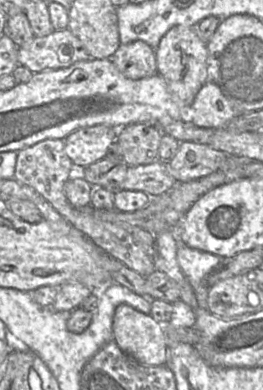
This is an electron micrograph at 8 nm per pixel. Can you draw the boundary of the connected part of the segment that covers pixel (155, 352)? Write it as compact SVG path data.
M120 304L115 309L113 341L123 352L144 365L167 363L168 340L164 326L130 305Z

